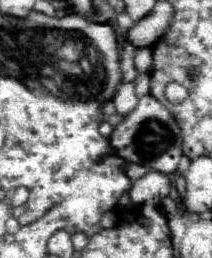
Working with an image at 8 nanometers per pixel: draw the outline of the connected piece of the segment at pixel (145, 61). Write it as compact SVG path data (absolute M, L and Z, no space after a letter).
M139 48L133 56L133 64L137 72L147 72L151 66L151 50L149 48Z

